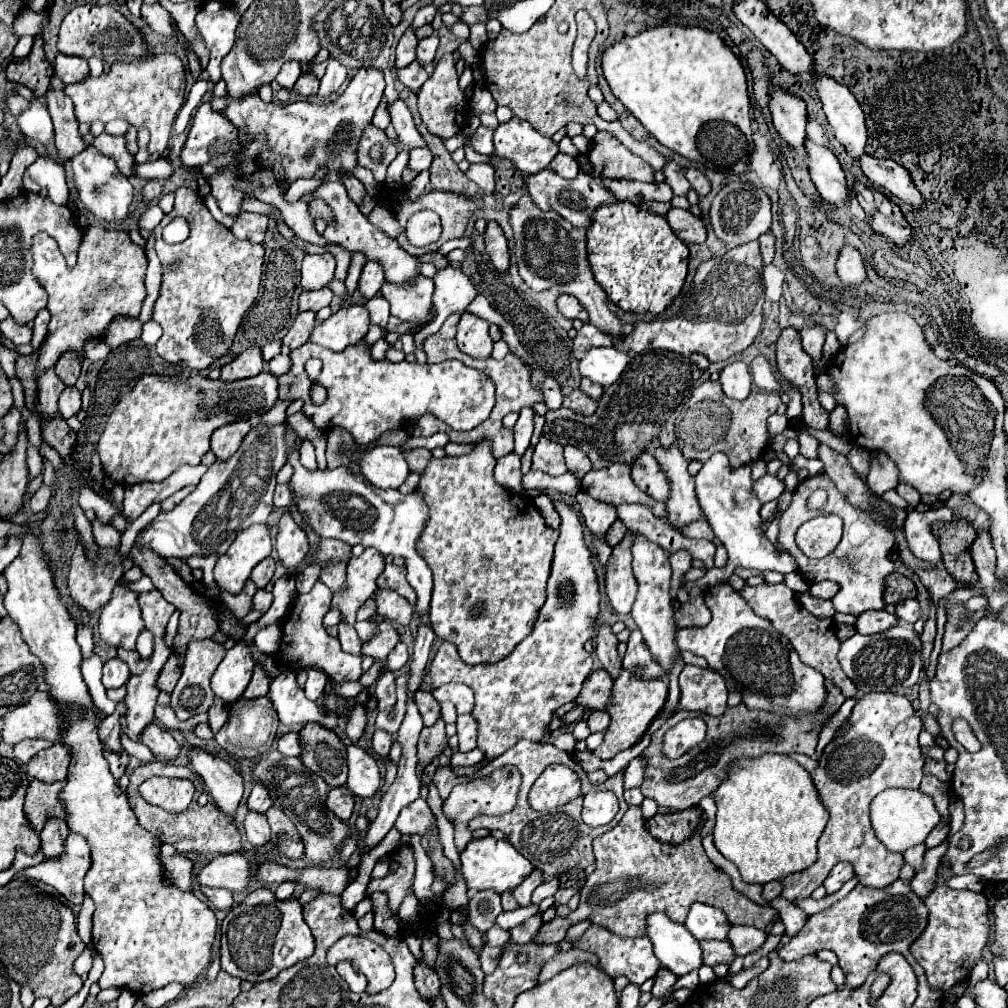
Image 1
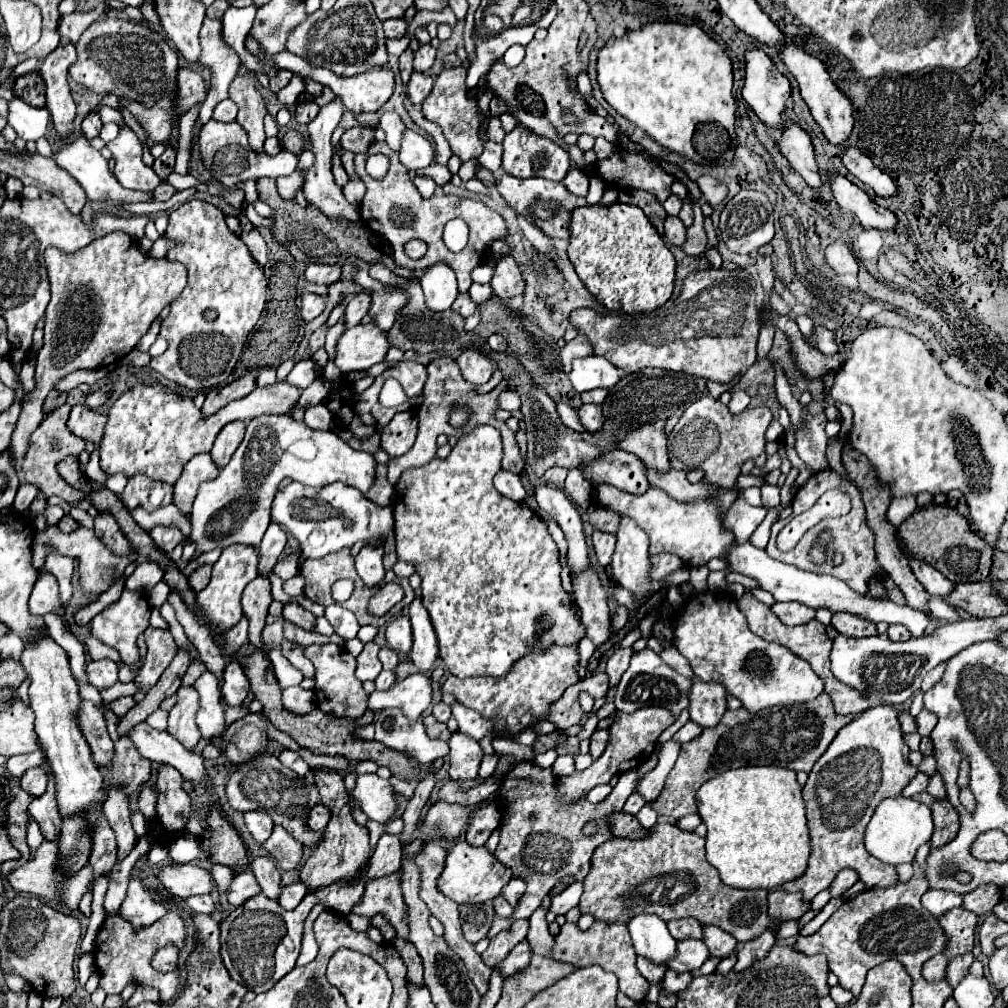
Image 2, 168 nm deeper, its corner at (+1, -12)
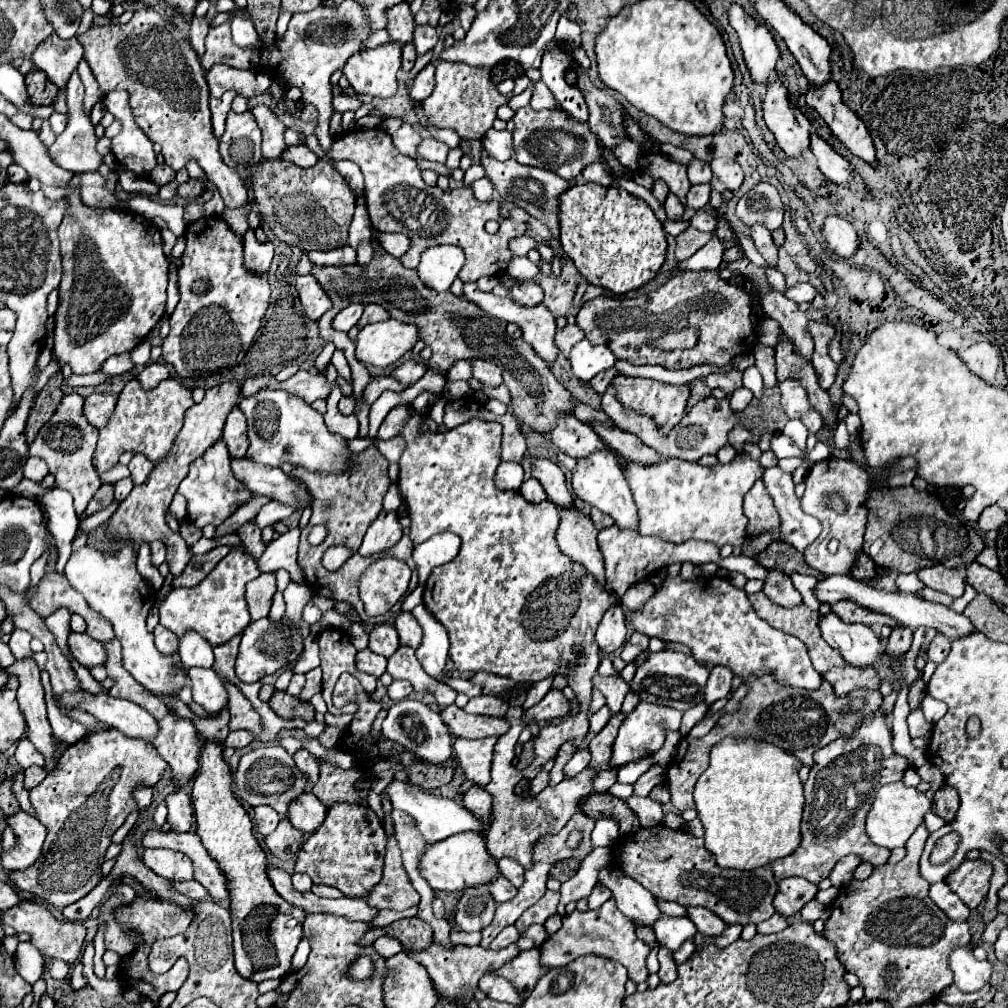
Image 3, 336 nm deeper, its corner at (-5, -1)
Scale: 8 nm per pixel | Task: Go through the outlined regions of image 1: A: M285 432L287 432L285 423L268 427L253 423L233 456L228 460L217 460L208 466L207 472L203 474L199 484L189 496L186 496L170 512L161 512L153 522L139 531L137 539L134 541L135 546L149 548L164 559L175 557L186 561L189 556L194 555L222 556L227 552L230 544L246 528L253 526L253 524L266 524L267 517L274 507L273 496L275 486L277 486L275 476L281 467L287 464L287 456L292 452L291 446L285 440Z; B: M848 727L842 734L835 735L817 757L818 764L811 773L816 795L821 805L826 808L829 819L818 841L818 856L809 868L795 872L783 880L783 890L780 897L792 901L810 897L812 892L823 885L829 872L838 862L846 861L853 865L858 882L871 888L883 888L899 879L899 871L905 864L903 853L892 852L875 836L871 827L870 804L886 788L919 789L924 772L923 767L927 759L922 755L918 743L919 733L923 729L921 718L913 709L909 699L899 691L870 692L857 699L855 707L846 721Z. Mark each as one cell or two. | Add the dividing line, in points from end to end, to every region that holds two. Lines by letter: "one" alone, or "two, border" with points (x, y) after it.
A: one
B: one

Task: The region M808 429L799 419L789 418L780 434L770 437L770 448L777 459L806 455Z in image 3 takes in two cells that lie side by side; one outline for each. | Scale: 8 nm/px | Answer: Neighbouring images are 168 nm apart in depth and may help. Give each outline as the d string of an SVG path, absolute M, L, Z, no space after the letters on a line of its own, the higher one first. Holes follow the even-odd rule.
M789 418L788 423L786 423L781 433L792 439L797 447L802 450L802 454L805 457L807 446L806 440L809 434L806 426L803 425L799 419Z
M783 433L773 434L772 437L770 437L770 448L777 459L803 456L802 450L797 447L796 443L786 435L783 435Z

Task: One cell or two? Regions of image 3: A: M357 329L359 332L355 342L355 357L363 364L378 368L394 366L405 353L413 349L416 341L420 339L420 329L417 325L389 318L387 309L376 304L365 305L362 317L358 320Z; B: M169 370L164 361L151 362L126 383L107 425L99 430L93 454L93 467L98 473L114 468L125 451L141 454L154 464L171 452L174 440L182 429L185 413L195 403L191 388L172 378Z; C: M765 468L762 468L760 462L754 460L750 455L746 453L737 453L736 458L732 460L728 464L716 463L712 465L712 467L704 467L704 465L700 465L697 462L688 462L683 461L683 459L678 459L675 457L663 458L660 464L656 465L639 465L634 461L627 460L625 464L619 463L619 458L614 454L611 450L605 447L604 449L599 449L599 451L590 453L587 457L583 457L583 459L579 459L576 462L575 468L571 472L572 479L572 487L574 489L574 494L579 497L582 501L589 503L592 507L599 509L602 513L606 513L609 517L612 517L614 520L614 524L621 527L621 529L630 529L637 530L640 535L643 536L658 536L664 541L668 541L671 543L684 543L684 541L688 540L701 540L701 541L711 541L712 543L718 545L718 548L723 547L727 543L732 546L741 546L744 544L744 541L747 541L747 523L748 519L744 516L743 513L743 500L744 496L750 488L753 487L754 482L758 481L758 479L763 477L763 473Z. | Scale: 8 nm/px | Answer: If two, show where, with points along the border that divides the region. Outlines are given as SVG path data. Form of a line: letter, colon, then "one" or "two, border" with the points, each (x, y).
A: two, border (388, 318), (365, 324), (359, 330)
B: two, border (171, 377), (165, 378), (151, 389), (144, 389), (134, 378)
C: two, border (622, 465), (622, 472), (638, 515), (637, 529)

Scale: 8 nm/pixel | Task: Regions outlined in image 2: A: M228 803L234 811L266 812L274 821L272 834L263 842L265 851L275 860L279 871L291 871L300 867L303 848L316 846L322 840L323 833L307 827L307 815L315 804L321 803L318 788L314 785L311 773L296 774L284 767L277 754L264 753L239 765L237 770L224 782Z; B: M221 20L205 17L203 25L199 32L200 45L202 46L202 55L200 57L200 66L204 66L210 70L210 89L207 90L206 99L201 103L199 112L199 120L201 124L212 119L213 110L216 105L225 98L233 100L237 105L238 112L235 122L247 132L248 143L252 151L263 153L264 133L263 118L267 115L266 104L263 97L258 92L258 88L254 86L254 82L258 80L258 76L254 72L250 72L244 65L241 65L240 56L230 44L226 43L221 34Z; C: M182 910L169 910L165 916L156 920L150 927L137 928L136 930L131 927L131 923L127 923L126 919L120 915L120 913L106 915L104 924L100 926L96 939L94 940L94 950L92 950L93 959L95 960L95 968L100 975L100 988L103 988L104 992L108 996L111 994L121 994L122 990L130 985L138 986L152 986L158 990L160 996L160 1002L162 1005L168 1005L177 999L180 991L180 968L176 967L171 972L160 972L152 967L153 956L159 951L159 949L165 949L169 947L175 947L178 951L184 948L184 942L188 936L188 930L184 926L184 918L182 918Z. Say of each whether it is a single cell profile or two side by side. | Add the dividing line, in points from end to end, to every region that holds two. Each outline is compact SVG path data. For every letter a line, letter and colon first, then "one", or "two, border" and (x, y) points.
A: two, border (274, 825), (282, 826), (303, 847)
B: two, border (241, 65), (229, 82), (227, 90), (229, 97)
C: one

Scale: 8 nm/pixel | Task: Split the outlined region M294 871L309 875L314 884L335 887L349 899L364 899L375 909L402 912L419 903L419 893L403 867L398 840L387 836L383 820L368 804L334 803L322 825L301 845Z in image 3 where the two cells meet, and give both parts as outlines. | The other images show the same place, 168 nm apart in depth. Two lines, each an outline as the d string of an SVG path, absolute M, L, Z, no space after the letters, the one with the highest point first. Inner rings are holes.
M338 802L327 810L319 828L301 845L294 865L295 873L309 875L314 884L330 885L349 899L364 899L381 881L388 836L383 820L371 807Z
M393 835L387 839L384 863L381 881L366 898L368 905L398 912L418 906L419 893L404 870L399 843Z

